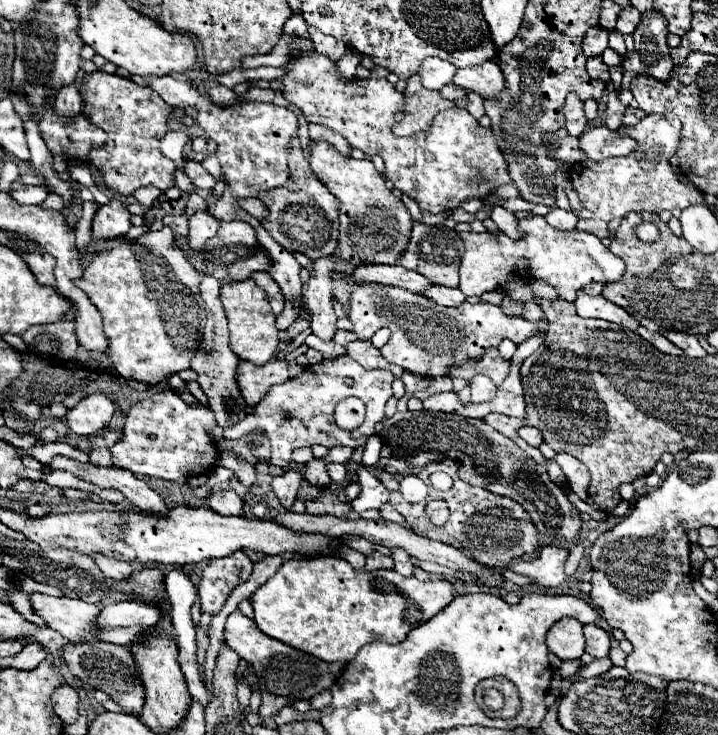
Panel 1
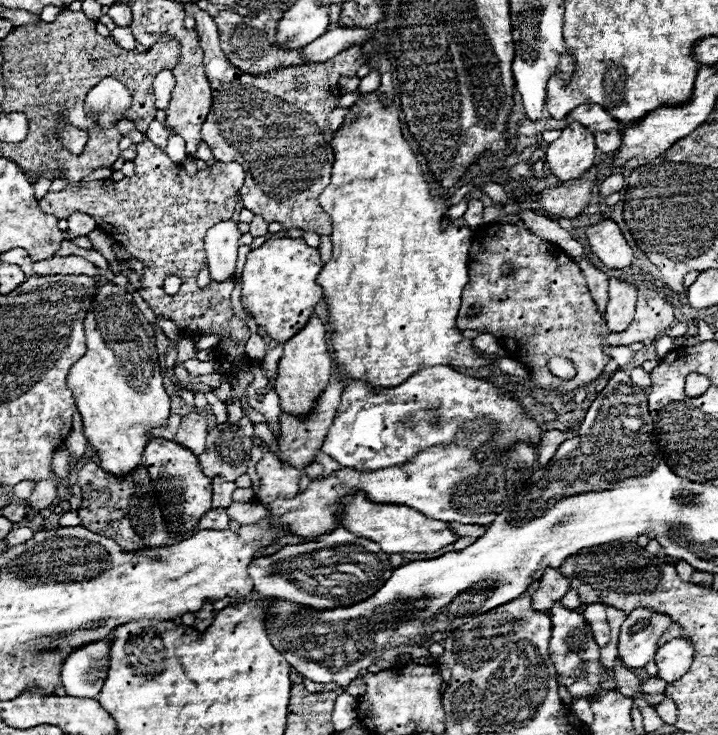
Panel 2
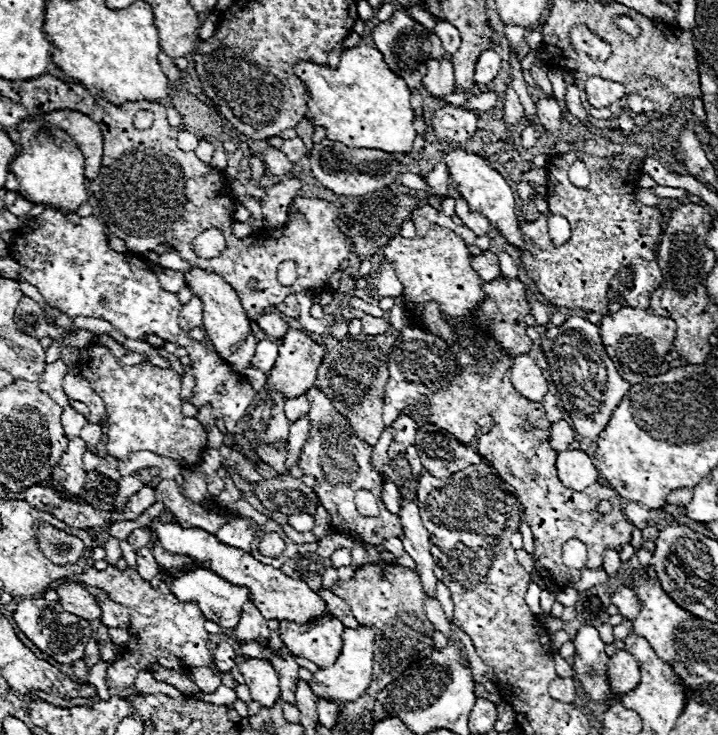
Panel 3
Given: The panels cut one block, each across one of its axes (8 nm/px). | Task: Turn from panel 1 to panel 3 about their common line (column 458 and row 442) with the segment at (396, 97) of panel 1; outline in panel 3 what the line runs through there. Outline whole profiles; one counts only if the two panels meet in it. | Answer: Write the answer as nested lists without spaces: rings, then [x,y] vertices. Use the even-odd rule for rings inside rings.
[[[92,344],[80,350],[78,370],[92,384],[94,392],[102,396],[108,408],[108,454],[124,460],[130,452],[148,450],[158,456],[168,456],[184,468],[200,462],[206,446],[206,432],[196,418],[182,414],[180,386],[182,378],[174,370],[152,368],[142,362],[132,368],[118,364],[116,356],[106,346]]]

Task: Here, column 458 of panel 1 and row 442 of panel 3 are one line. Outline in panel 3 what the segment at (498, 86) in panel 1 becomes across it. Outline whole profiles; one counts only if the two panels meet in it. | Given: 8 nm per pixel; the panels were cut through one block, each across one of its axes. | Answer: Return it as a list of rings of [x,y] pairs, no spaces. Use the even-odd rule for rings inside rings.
[[[82,438],[70,440],[66,452],[62,454],[62,460],[58,460],[58,468],[54,468],[52,478],[58,480],[64,486],[64,496],[74,498],[78,492],[84,492],[86,486],[86,470],[84,470],[84,454],[86,454],[86,442]]]

